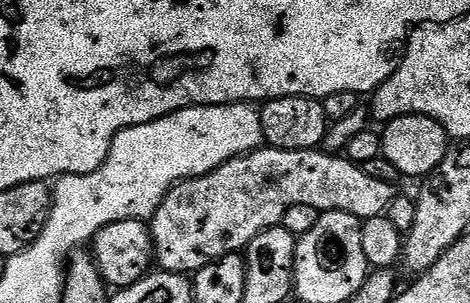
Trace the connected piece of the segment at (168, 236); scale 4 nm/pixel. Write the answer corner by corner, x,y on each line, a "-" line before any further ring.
261,148
251,154
242,154
223,162
211,174
200,178
186,178
169,190
164,202
150,219
150,233
155,261
159,269
173,274
191,275
201,270
209,260
224,258
228,254
243,251
254,236
271,226
285,221
284,213
291,206
309,206
315,212
337,210
352,214
361,220
379,218
392,202
393,183
383,182
364,171
363,165
348,161
336,152
314,150
274,150

